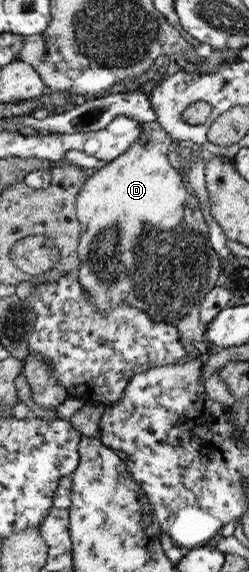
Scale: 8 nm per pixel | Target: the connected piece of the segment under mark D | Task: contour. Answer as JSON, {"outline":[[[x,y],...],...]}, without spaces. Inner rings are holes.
{"outline":[[[157,120],[142,124],[141,133],[128,150],[120,153],[104,166],[101,165],[98,169],[88,172],[87,179],[77,194],[76,216],[81,225],[81,236],[78,245],[78,258],[81,259],[81,265],[78,267],[78,280],[86,293],[88,293],[92,305],[101,313],[115,309],[122,303],[128,303],[131,307],[145,311],[157,323],[167,323],[178,327],[178,331],[181,332],[181,336],[185,341],[206,341],[207,345],[211,347],[211,343],[208,343],[208,340],[205,339],[206,326],[202,324],[201,320],[201,303],[202,299],[214,289],[217,277],[220,277],[219,269],[222,269],[222,267],[219,267],[220,257],[209,241],[209,231],[207,231],[209,227],[207,227],[207,223],[203,219],[204,213],[199,208],[199,200],[197,200],[193,192],[187,193],[185,183],[181,181],[179,173],[175,173],[175,169],[167,161],[167,151],[171,147],[170,135],[167,135],[166,130]]]}

